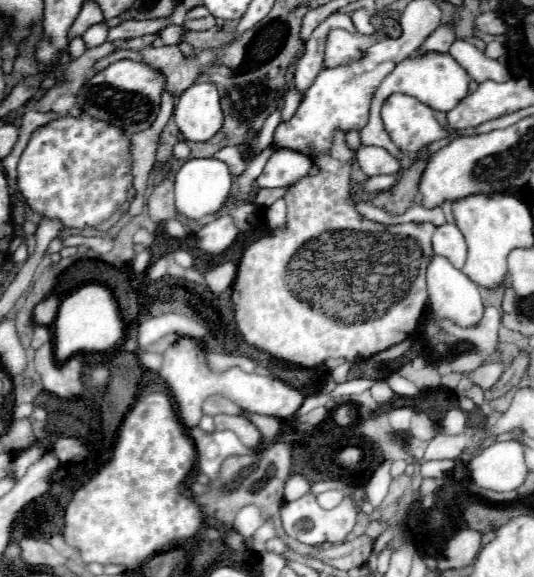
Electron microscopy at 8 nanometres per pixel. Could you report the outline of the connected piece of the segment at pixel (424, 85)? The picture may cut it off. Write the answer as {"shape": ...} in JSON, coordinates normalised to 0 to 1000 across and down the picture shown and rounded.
{"shape":[[[775,90],[772,97],[764,97],[749,111],[742,111],[742,118],[719,135],[719,142],[700,159],[697,184],[693,184],[693,211],[674,225],[678,250],[682,253],[689,253],[689,250],[715,253],[749,277],[753,263],[734,250],[727,229],[715,225],[715,208],[712,208],[712,180],[715,180],[715,173],[727,170],[738,159],[753,159],[753,163],[783,170],[787,177],[801,180],[813,191],[839,194],[876,163],[876,142],[880,142],[876,125],[858,107],[850,107],[850,101],[843,94],[824,94],[824,90],[794,90],[794,94],[787,94],[787,90]]]}

